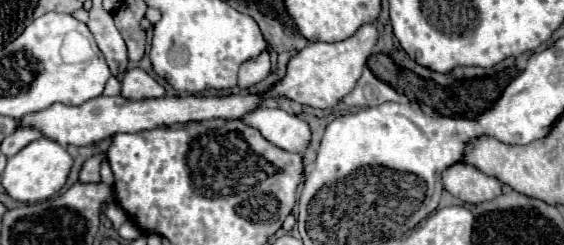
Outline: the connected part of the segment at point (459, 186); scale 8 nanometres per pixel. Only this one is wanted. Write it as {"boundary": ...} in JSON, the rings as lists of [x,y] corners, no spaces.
{"boundary":[[[458,162],[450,168],[446,168],[446,172],[442,174],[442,184],[452,196],[456,196],[468,204],[492,200],[492,198],[500,196],[500,192],[502,192],[502,184],[498,178],[486,176],[478,168],[474,168],[472,164],[466,164],[466,162]]]}

